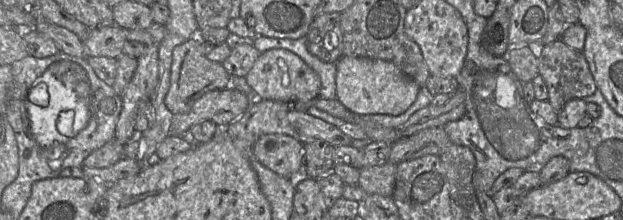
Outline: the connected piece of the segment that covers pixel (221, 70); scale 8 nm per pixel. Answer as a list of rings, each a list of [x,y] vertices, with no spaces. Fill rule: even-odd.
[[[193,37],[173,49],[170,85],[165,96],[165,105],[173,115],[186,113],[195,101],[207,92],[229,87],[230,80],[231,77],[222,63],[211,61],[206,57],[206,44],[198,37]]]

